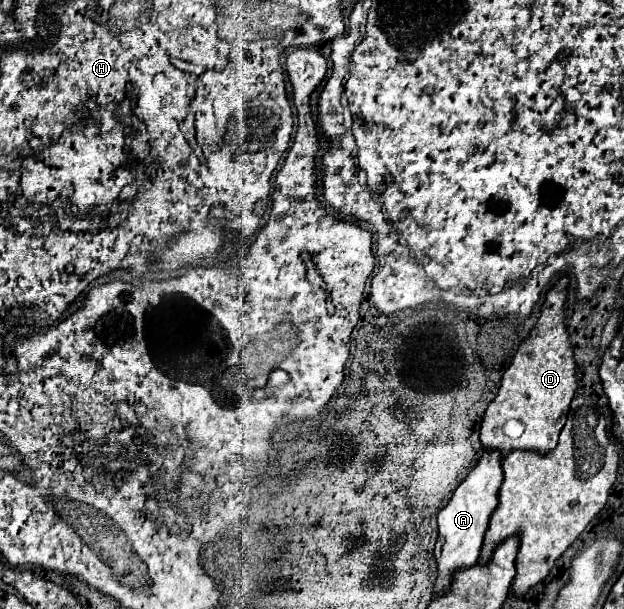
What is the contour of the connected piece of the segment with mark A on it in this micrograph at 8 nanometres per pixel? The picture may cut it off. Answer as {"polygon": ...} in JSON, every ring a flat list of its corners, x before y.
{"polygon":[[486,449,480,457,478,465,470,471,470,475,458,485,448,505,438,513,438,543,434,549,434,557,438,563,438,579,434,591,444,591,448,583,452,583,452,573,464,567,476,565,484,541,484,533,490,521,492,511,498,505,498,489,504,481,500,451]]}

